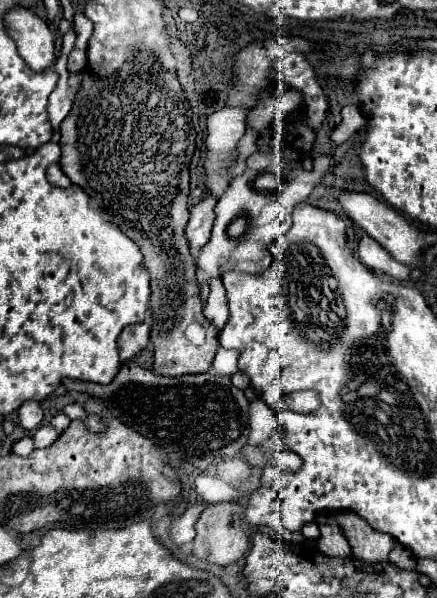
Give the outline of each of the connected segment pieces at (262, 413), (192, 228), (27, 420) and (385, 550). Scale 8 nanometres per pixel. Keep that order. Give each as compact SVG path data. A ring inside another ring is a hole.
M264 401L250 403L250 445L260 445L280 431L276 413Z
M206 197L190 209L190 219L188 219L188 225L184 229L184 235L188 239L188 245L192 249L194 259L198 257L200 249L210 239L210 231L212 231L212 223L214 223L214 205L216 205L216 199Z
M26 401L20 409L18 409L18 415L20 415L20 425L24 429L36 429L42 421L42 409L40 409L40 403L36 401Z
M338 513L338 523L348 537L348 543L354 555L366 563L384 563L388 561L388 553L394 549L394 537L376 531L368 525L368 521L356 517L356 513Z

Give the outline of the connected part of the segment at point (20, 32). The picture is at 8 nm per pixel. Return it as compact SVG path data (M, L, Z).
M12 9L6 15L8 35L32 71L46 71L56 61L56 43L48 25L30 9Z

